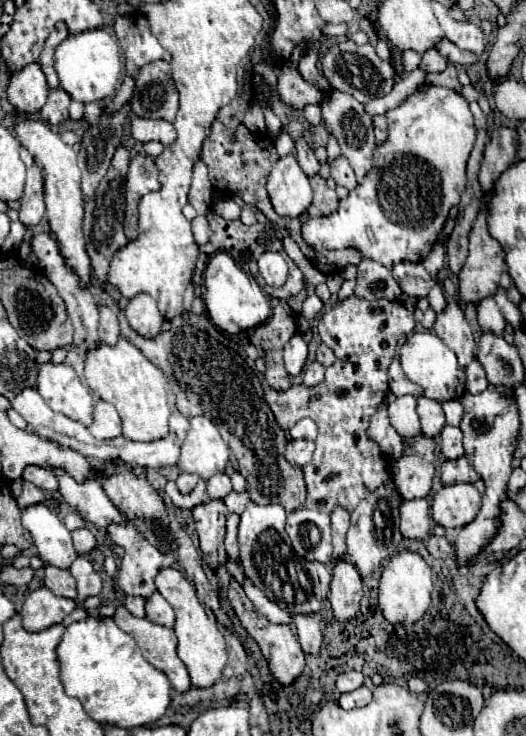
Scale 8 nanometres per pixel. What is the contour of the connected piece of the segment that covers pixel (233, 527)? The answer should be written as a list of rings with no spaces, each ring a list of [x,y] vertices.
[[[229,515],[227,519],[227,535],[225,535],[225,549],[231,561],[239,563],[239,545],[237,545],[237,525],[239,525],[239,515]]]

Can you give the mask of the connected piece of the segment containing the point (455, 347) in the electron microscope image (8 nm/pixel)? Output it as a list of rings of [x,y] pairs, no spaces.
[[[447,305],[447,311],[437,317],[433,331],[451,351],[457,353],[461,369],[465,369],[475,359],[475,341],[459,305]]]

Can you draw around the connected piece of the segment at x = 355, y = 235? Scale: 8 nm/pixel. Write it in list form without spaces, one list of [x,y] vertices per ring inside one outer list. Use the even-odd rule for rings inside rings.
[[[423,85],[385,115],[389,139],[375,149],[373,169],[335,213],[309,219],[303,225],[303,239],[313,251],[353,247],[391,269],[399,261],[423,261],[449,209],[459,203],[465,191],[465,165],[475,145],[475,121],[461,93],[437,85]]]

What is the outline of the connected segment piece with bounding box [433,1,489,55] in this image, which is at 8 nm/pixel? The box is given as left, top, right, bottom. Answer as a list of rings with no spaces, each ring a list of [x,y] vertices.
[[[433,1],[433,11],[435,11],[435,17],[439,19],[439,25],[445,31],[445,37],[449,41],[453,41],[457,47],[471,51],[475,55],[483,53],[489,37],[477,25],[471,25],[469,21],[455,21],[453,17],[449,17],[445,7],[437,1]]]

